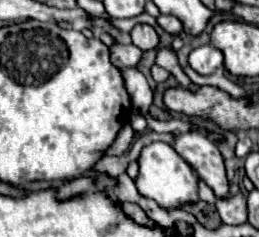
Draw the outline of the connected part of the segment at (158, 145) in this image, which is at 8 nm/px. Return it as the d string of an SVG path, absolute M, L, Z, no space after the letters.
M152 142L140 150L138 176L134 180L140 196L152 198L160 208L180 208L182 204L196 204L200 176L196 170L166 142Z

